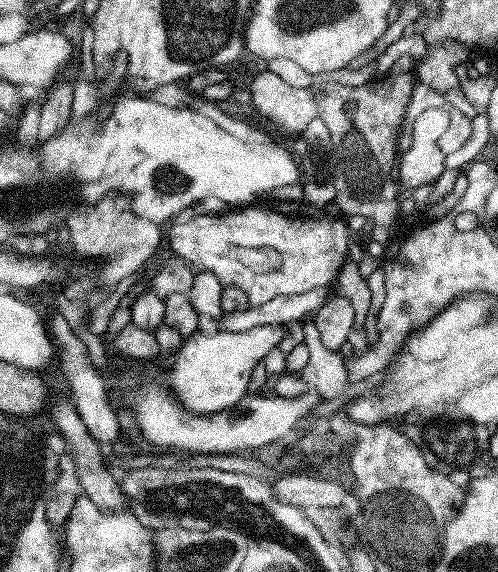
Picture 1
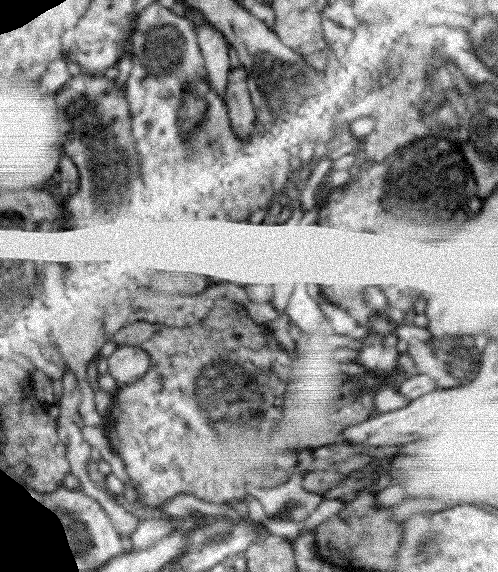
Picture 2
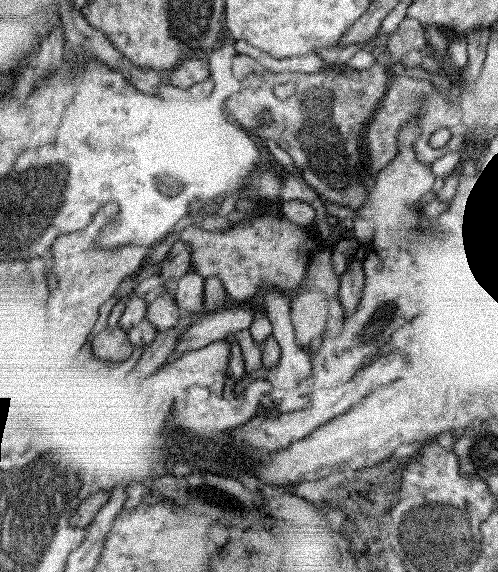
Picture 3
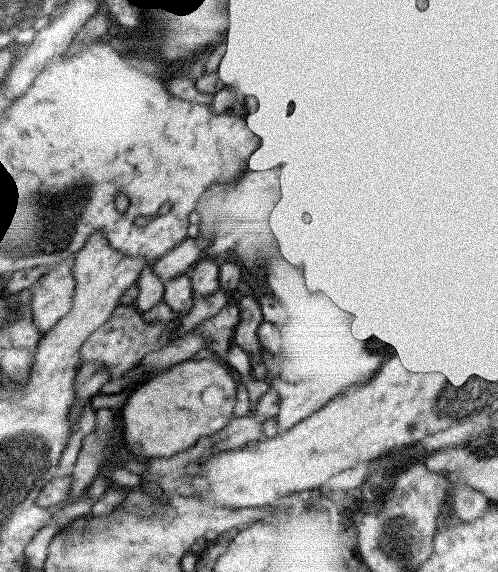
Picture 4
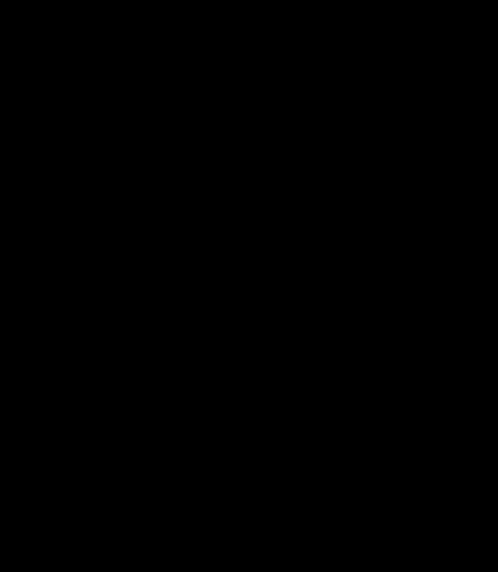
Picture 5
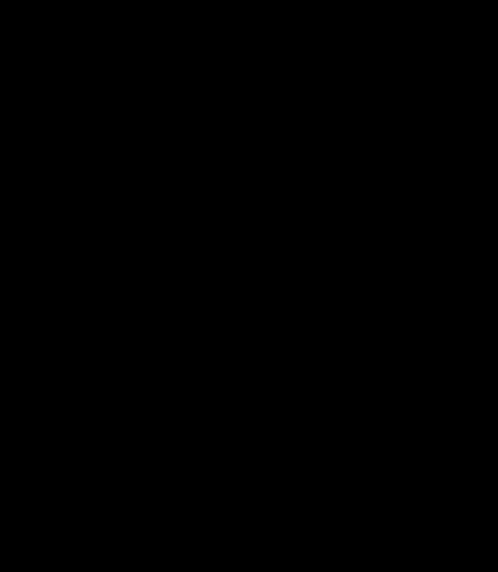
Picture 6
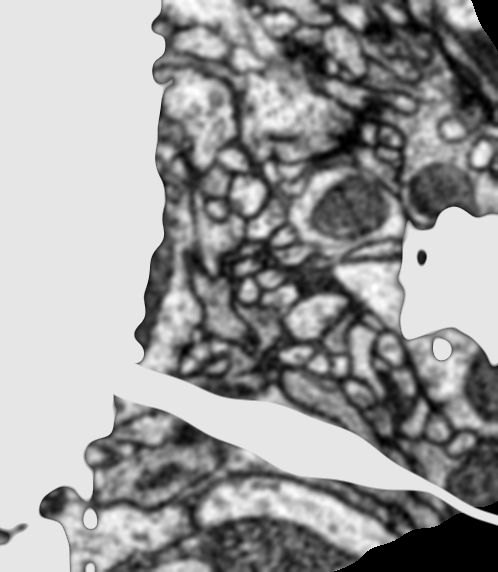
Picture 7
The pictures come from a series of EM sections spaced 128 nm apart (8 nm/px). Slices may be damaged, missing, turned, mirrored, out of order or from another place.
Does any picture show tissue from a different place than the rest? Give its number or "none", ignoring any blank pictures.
2

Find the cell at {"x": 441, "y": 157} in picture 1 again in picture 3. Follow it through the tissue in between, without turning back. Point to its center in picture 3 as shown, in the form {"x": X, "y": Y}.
{"x": 411, "y": 263}

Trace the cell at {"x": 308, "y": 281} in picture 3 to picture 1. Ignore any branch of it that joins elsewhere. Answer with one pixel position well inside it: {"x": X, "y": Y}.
{"x": 349, "y": 283}

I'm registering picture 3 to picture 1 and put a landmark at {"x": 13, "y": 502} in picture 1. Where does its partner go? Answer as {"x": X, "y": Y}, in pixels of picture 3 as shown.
{"x": 31, "y": 519}

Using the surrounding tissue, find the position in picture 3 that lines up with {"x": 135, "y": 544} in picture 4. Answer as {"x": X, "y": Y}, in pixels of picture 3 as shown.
{"x": 167, "y": 543}

